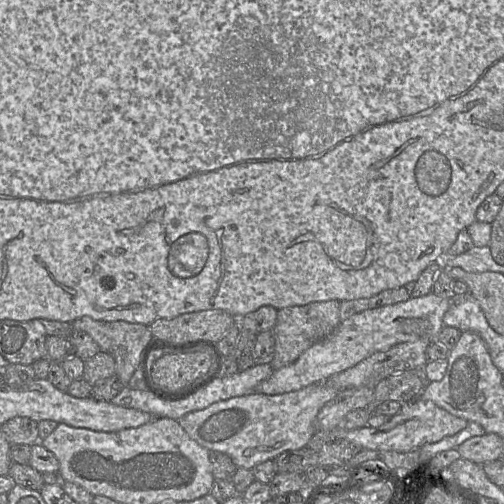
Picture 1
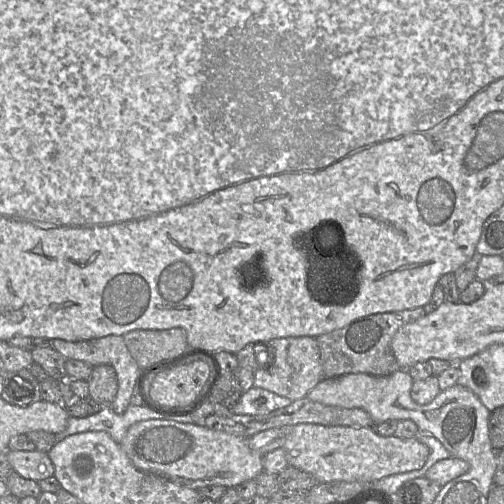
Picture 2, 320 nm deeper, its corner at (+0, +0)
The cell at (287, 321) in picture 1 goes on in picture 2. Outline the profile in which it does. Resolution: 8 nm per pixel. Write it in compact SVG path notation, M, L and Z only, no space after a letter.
M300 336L300 337L283 337L283 338L275 338L272 339L268 342L256 342L256 343L269 343L269 345L272 348L273 351L273 361L272 364L268 367L268 368L262 368L262 367L258 367L255 370L254 373L254 386L258 387L258 388L262 388L265 390L268 390L270 392L273 392L277 395L286 397L288 399L290 399L291 401L295 401L301 398L304 398L307 396L307 393L313 388L315 387L315 385L322 380L322 365L321 365L321 358L320 358L320 349L318 346L318 342L317 342L317 337L311 337L311 336Z

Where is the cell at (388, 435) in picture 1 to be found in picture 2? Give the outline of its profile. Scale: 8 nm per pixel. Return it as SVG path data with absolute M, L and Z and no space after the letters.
M297 424L288 427L283 448L288 465L312 475L319 483L332 481L368 483L389 475L422 468L430 450L416 437L381 436L373 427Z

